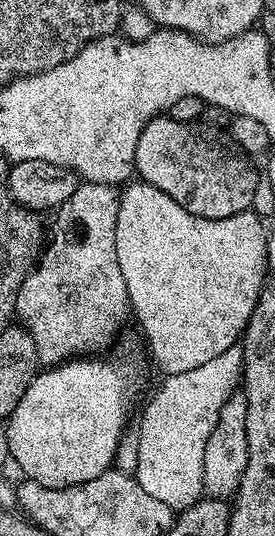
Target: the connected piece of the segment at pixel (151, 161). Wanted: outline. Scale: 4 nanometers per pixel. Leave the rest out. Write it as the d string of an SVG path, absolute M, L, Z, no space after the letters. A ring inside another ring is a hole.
M170 115L154 117L137 141L135 173L198 218L225 219L248 212L259 173L226 136L215 134L212 126L179 121Z

